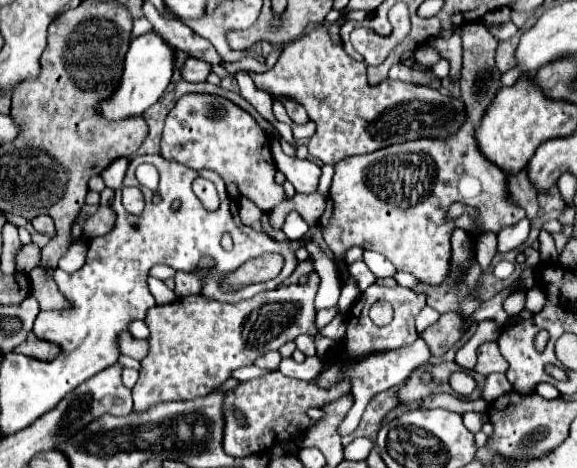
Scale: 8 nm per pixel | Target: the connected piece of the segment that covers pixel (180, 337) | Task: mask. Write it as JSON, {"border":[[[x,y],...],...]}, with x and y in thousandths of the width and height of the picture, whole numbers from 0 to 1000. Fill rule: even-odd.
{"border":[[[539,581],[529,607],[487,611],[452,624],[414,650],[383,650],[355,632],[321,632],[296,650],[265,654],[255,667],[251,692],[258,701],[258,756],[244,769],[241,812],[231,825],[231,880],[251,880],[269,863],[293,855],[334,855],[380,829],[400,808],[400,795],[418,782],[435,782],[442,765],[466,748],[487,744],[494,731],[511,726],[518,714],[553,714],[546,701],[546,628],[553,611],[549,581]]]}

